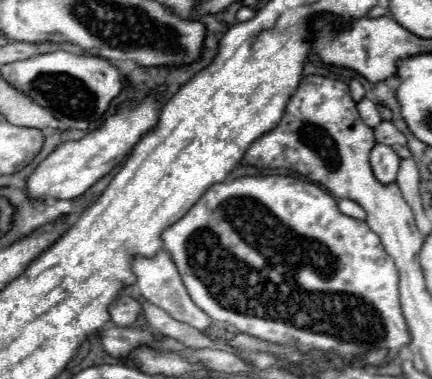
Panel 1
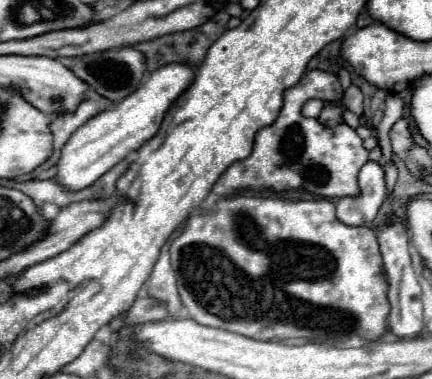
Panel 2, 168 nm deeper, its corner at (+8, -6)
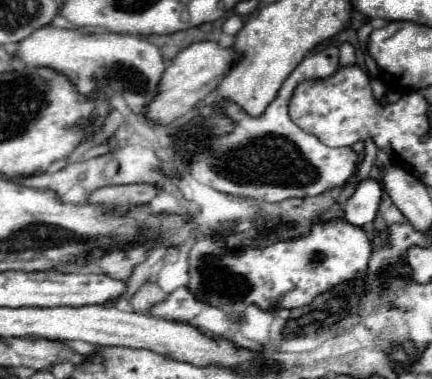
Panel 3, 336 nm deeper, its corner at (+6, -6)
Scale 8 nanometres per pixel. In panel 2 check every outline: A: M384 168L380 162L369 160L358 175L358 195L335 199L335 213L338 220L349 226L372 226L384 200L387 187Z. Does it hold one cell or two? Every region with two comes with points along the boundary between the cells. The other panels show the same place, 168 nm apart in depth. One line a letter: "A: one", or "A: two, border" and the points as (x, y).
A: one

